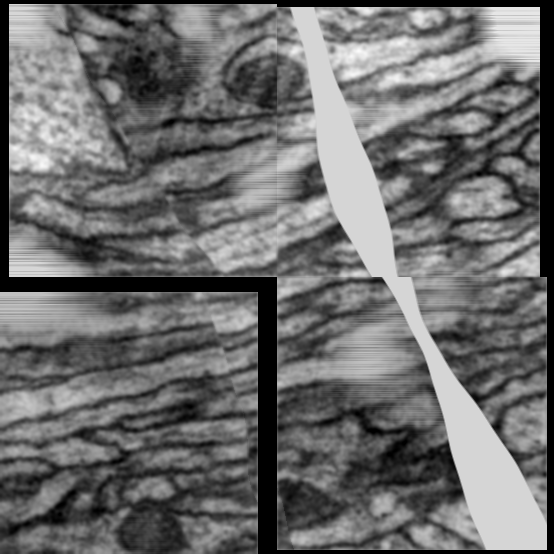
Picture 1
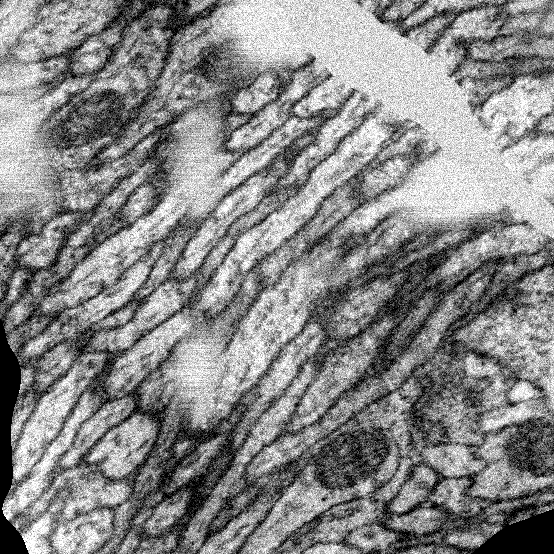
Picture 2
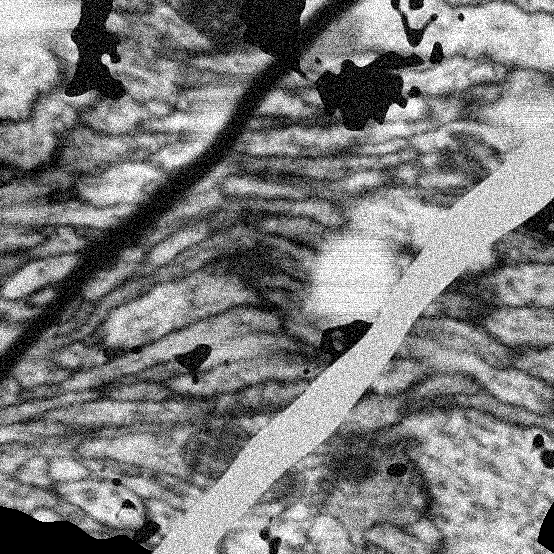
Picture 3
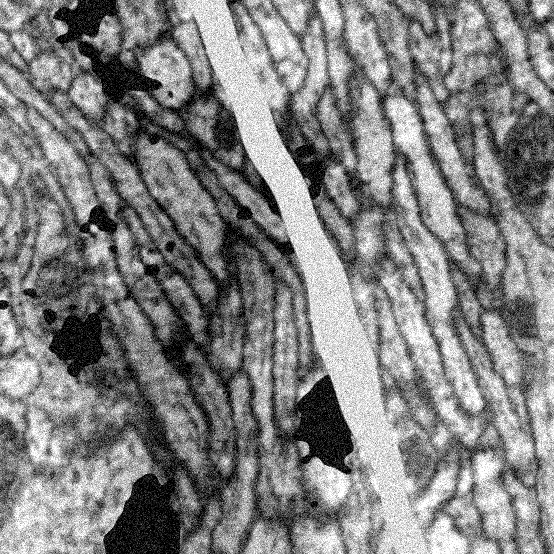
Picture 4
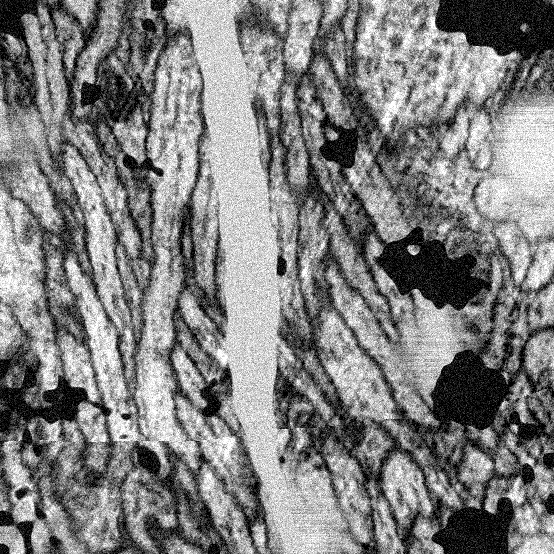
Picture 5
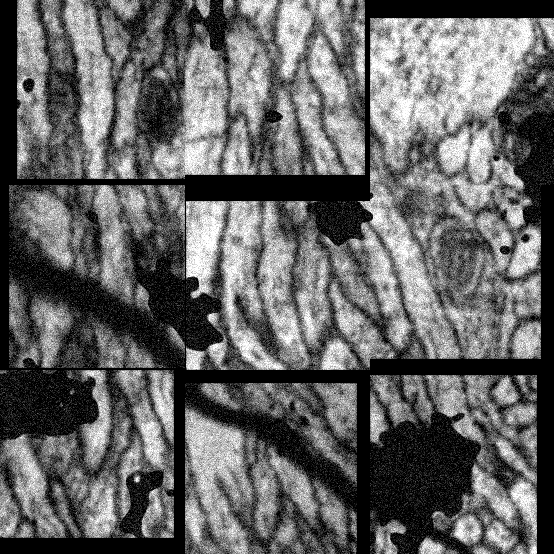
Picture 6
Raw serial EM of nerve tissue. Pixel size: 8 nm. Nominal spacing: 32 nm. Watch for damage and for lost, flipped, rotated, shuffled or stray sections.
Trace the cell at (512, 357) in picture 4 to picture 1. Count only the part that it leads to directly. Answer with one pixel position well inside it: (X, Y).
(158, 484)

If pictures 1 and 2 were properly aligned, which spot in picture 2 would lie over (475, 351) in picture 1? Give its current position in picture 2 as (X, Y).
(47, 303)

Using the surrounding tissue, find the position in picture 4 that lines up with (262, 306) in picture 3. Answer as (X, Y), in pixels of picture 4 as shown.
(222, 301)

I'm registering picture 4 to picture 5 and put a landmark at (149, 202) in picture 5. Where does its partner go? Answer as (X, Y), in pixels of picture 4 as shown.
(386, 350)

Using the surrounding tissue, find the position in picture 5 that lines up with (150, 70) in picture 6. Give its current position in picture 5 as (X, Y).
(103, 55)

